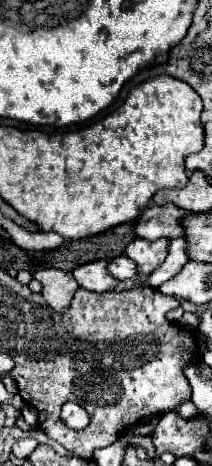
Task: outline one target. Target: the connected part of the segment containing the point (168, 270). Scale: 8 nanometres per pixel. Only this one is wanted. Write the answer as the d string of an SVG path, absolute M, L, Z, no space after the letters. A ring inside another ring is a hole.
M171 239L169 247L167 247L167 259L163 261L163 265L159 269L155 269L143 283L143 287L153 287L157 289L161 283L169 281L173 275L177 275L177 271L181 271L181 267L189 261L187 253L185 253L185 239Z

